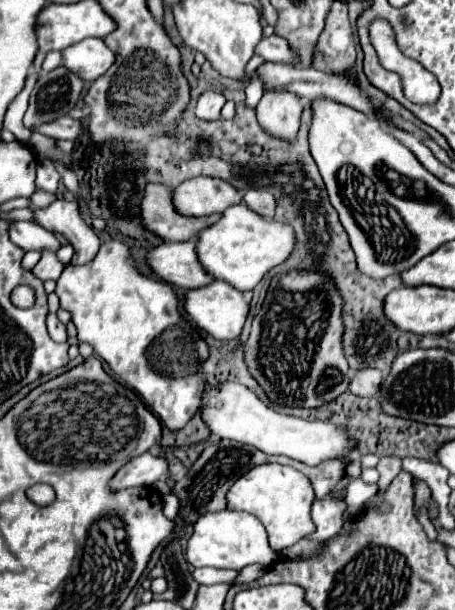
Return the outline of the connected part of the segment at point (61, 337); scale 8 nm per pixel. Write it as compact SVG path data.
M48 314L46 325L48 333L54 338L54 340L56 340L56 342L64 342L64 340L68 338L68 334L66 334L66 326L60 322L56 314Z

